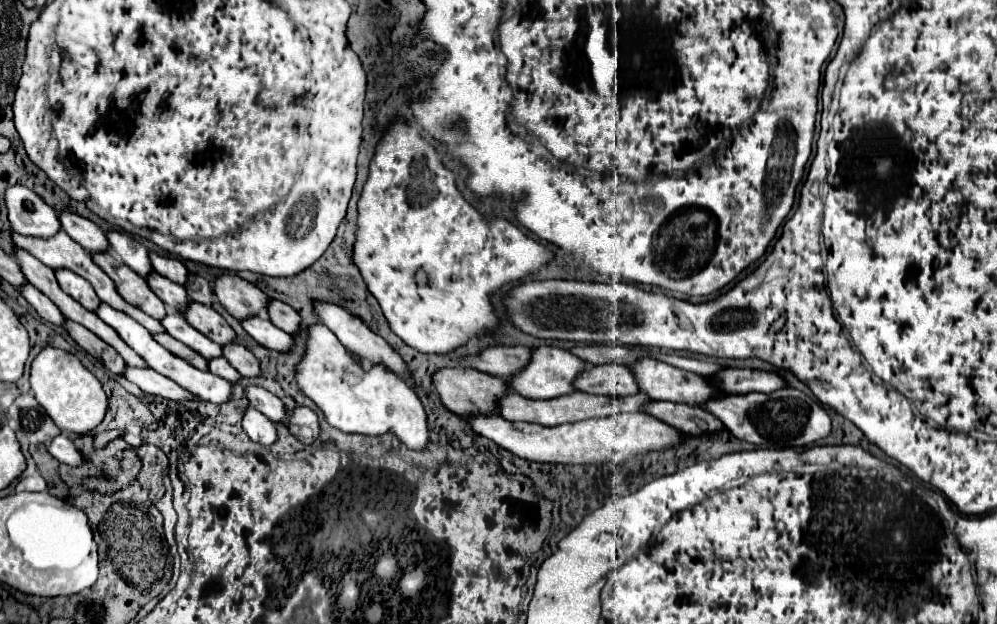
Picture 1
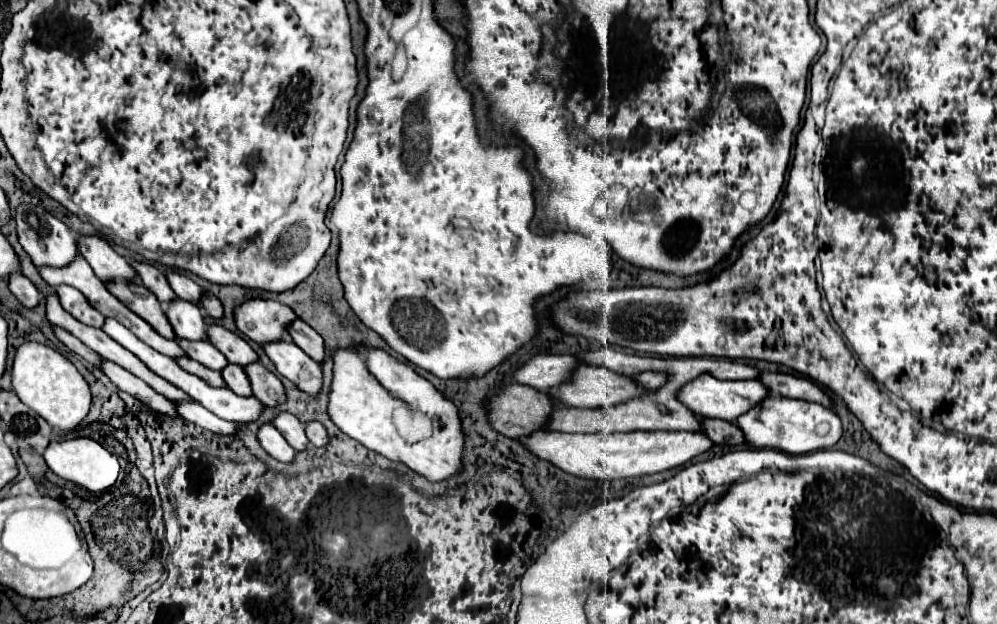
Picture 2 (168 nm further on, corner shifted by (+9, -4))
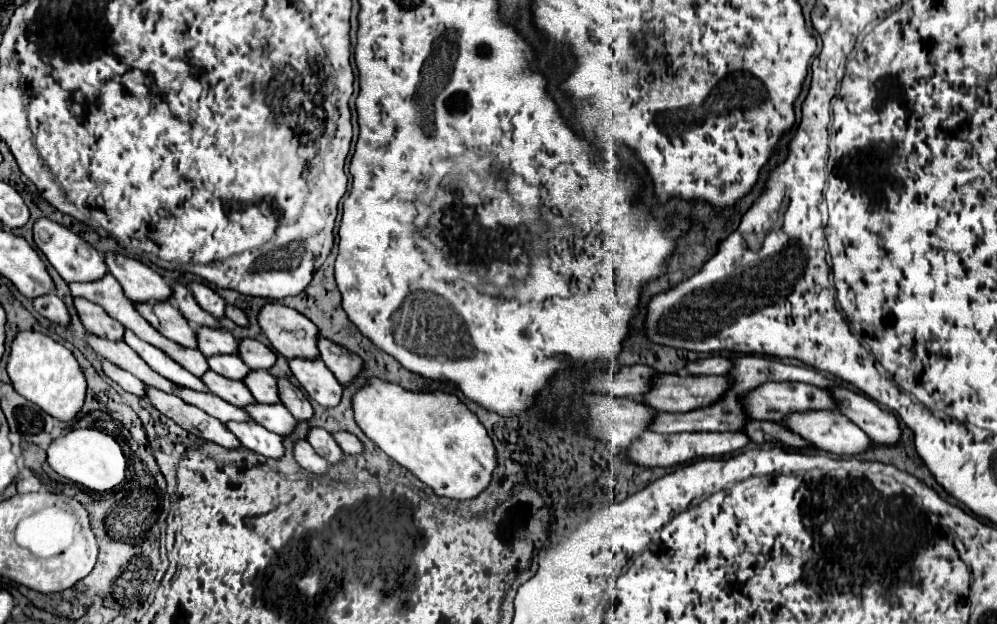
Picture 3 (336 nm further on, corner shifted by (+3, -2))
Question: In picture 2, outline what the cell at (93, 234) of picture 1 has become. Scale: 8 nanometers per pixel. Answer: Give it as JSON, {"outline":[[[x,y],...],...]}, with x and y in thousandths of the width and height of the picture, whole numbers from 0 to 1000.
{"outline":[[[76,378],[76,394],[78,394],[78,404],[86,413],[86,420],[90,423],[90,429],[94,433],[94,439],[100,449],[104,449],[104,452],[108,452],[108,449],[132,452],[134,449],[136,439],[134,439],[132,426],[126,420],[124,410],[114,404],[104,381]]]}

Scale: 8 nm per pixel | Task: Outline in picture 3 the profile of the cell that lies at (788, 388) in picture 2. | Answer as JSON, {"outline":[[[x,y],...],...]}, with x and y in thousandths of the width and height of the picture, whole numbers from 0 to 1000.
{"outline":[[[839,622],[835,628],[839,628],[839,641],[843,641],[843,660],[859,683],[863,683],[871,699],[875,699],[879,712],[901,712],[905,686],[893,657],[883,654],[871,635],[855,628],[851,622]]]}

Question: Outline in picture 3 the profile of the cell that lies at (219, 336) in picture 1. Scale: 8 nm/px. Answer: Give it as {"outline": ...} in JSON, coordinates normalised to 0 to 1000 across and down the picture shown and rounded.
{"outline":[[[251,542],[243,545],[239,571],[243,577],[247,577],[247,583],[253,587],[255,593],[269,593],[277,580],[277,567],[273,558],[269,558],[267,551],[263,551],[259,545],[251,545]]]}

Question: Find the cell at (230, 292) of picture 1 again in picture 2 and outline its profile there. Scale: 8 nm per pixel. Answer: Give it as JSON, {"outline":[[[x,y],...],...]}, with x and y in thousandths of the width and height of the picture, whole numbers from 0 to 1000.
{"outline":[[[255,478],[235,494],[235,516],[239,529],[259,551],[283,545],[287,535],[287,519],[295,510],[297,503],[277,481]]]}

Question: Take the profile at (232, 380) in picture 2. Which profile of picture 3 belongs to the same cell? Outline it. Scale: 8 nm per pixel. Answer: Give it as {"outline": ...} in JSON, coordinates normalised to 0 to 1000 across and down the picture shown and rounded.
{"outline":[[[255,593],[253,603],[249,603],[249,609],[245,609],[245,615],[253,625],[255,638],[261,647],[279,647],[279,619],[277,619],[277,606],[273,599],[269,599],[267,593]]]}

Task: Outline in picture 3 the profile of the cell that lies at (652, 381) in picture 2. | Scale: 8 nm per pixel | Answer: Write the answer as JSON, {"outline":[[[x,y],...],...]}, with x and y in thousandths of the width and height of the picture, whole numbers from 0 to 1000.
{"outline":[[[712,571],[706,577],[698,577],[692,580],[688,587],[688,593],[692,599],[728,599],[734,590],[734,574],[726,574],[726,571]]]}

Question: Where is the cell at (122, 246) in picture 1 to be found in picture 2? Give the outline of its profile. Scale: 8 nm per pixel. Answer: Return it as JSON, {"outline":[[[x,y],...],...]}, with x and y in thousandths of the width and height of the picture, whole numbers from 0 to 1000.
{"outline":[[[130,413],[128,420],[130,420],[130,426],[134,426],[140,452],[142,452],[162,487],[166,487],[166,484],[171,484],[171,478],[175,478],[169,452],[166,452],[166,446],[164,446],[164,439],[162,439],[158,429],[154,429],[152,423],[138,420],[138,417],[134,417],[134,413]]]}

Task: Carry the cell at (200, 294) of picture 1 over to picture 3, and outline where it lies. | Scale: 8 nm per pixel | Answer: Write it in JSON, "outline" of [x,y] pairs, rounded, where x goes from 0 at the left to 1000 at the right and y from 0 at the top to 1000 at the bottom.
{"outline":[[[229,490],[229,494],[227,494],[227,510],[231,510],[233,516],[237,516],[239,522],[249,522],[247,503],[245,503],[241,494],[237,494],[237,490]]]}

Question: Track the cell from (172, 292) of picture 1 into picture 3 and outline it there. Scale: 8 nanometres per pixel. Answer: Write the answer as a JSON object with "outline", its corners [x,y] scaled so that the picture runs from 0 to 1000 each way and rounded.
{"outline":[[[199,526],[199,561],[211,574],[219,567],[239,567],[241,545],[235,542],[231,532],[213,529],[213,526]]]}

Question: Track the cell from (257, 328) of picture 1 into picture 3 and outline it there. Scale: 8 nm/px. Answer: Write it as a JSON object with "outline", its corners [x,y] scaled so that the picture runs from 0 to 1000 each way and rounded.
{"outline":[[[291,577],[291,593],[313,641],[327,654],[339,651],[343,619],[323,577]]]}

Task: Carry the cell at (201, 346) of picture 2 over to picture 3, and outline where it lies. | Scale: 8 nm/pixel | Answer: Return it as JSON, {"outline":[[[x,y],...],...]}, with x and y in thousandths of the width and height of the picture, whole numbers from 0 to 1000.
{"outline":[[[215,571],[209,577],[209,583],[217,599],[231,609],[245,609],[253,596],[253,590],[249,590],[241,571]]]}

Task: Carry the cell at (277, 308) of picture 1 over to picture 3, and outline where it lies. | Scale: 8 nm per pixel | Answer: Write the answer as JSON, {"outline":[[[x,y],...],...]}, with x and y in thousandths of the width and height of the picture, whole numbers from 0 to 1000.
{"outline":[[[321,542],[321,571],[325,583],[335,596],[337,609],[343,619],[349,619],[365,590],[363,574],[359,567],[349,564],[347,558],[341,558],[339,551],[333,551],[333,545]]]}

